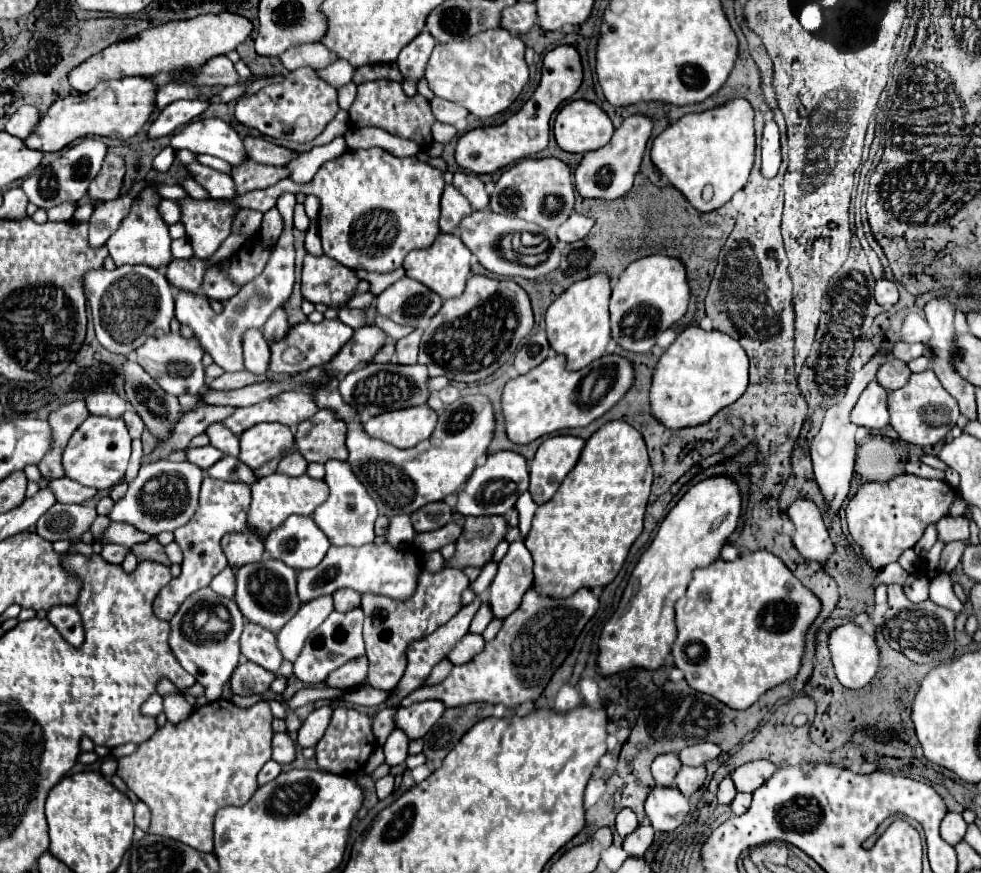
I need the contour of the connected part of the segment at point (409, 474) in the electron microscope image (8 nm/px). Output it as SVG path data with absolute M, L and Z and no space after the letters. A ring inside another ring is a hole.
M335 383L323 385L317 391L311 389L311 393L315 395L315 401L321 409L329 407L337 413L337 417L347 421L347 463L365 483L369 495L377 501L379 513L387 517L413 513L427 503L443 501L447 495L457 493L457 489L469 479L469 475L477 467L477 461L485 457L495 433L495 411L489 397L465 395L445 407L445 411L439 415L433 435L427 441L421 441L411 449L399 449L385 441L377 441L365 433L359 423L359 415L349 405L345 405Z

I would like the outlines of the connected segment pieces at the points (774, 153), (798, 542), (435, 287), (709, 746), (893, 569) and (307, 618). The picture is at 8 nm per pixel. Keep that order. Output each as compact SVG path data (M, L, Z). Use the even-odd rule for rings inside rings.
M771 119L767 121L763 129L763 139L761 139L761 173L765 177L775 177L777 169L781 165L781 145L779 145L779 127Z
M799 499L787 509L787 515L795 525L793 543L797 551L805 559L813 559L825 565L829 557L835 553L835 545L825 529L819 507L813 501Z
M441 233L431 247L411 251L403 261L403 267L411 279L421 281L431 291L435 291L441 299L451 299L451 297L461 295L465 289L465 283L471 275L469 259L471 259L471 253L469 253L469 249L465 249L465 245L461 245L461 239L457 235Z
M697 743L697 745L685 747L679 753L679 759L681 759L683 765L699 767L699 765L705 765L707 761L711 761L711 759L717 759L719 753L721 753L721 749L715 743Z
M890 563L885 566L877 575L873 587L876 589L881 583L885 583L886 585L890 584L900 584L902 585L909 573L907 573L899 563Z
M331 595L317 597L309 603L303 603L299 613L277 633L277 643L283 653L283 659L295 661L307 641L307 637L317 629L325 617L333 611Z

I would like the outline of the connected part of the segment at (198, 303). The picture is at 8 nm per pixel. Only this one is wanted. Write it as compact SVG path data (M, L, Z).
M283 193L277 199L277 209L283 215L285 229L275 243L273 257L269 259L265 271L249 281L239 293L224 305L223 313L215 313L205 297L199 297L195 293L185 293L179 291L175 299L175 317L181 325L187 325L193 329L199 345L213 357L213 361L223 369L223 371L245 371L243 365L243 353L241 353L241 337L245 329L261 329L265 321L271 317L271 313L279 307L283 307L293 291L293 265L295 265L295 249L293 249L293 207L295 207L295 195L293 193Z

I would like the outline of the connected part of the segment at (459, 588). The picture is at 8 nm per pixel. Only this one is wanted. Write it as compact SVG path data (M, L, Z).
M445 567L439 573L429 573L429 571L421 569L419 587L409 601L391 601L389 597L365 593L361 599L361 609L365 611L363 637L365 637L367 659L369 659L367 683L381 691L395 689L395 685L401 679L405 665L407 665L405 647L413 639L431 635L435 629L439 629L449 619L453 619L463 607L461 595L469 585L471 585L471 581L465 577L465 573L461 569Z

